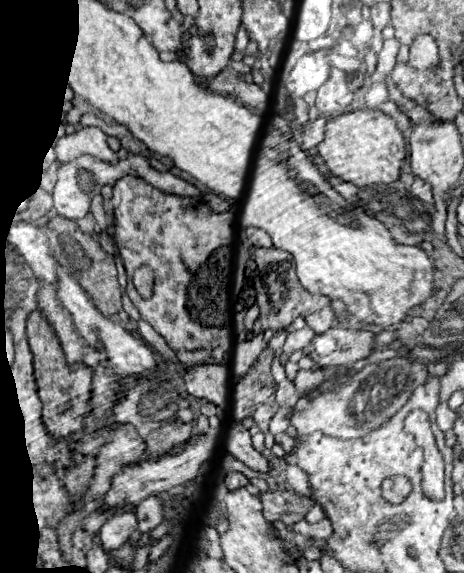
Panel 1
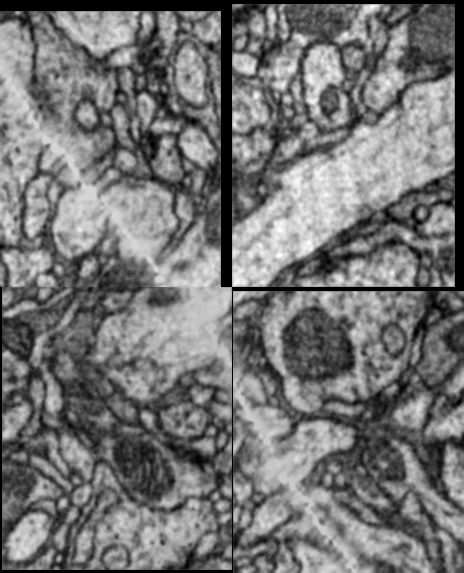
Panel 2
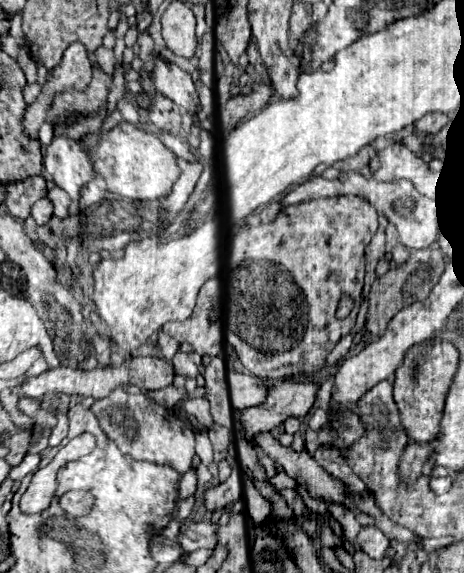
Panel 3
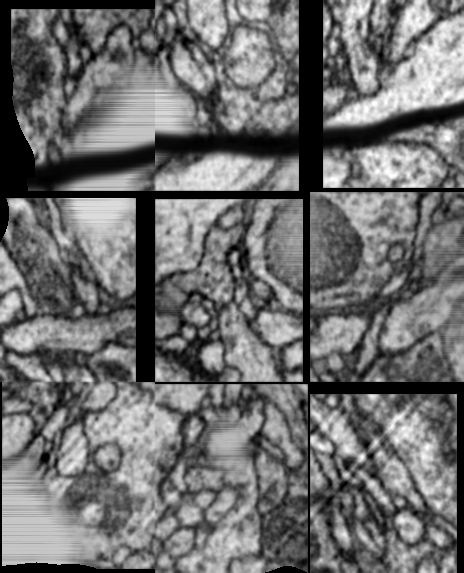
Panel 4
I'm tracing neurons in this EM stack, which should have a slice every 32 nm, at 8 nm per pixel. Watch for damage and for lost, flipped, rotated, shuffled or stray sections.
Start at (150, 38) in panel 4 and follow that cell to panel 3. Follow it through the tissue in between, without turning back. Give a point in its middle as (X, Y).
(106, 60)

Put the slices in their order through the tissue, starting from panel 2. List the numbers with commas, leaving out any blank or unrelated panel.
2, 1, 3, 4

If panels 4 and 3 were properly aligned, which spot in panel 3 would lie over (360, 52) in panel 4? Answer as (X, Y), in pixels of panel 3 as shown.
(280, 61)

